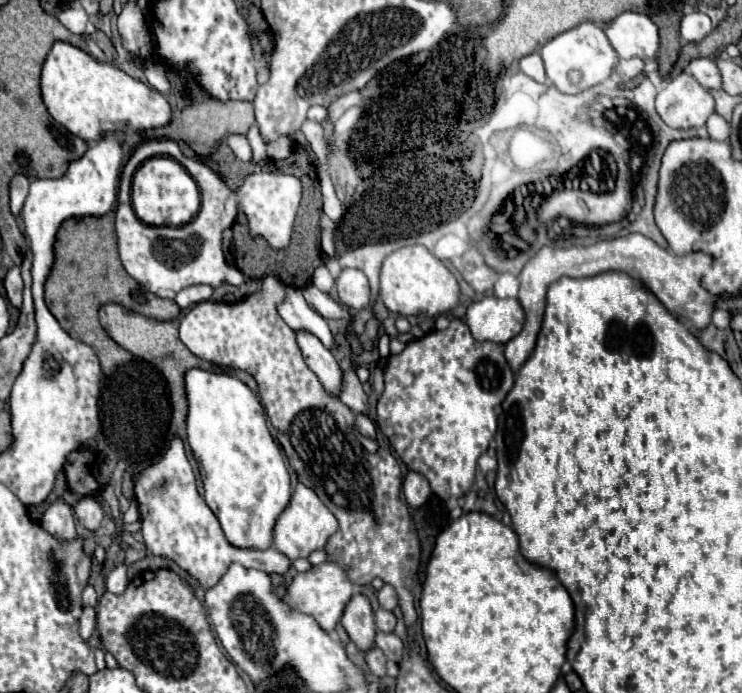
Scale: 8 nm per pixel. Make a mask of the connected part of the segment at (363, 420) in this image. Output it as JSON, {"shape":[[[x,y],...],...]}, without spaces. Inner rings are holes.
{"shape":[[[356,414],[356,428],[358,428],[358,432],[362,436],[376,438],[376,426],[374,426],[374,422],[366,414]]]}

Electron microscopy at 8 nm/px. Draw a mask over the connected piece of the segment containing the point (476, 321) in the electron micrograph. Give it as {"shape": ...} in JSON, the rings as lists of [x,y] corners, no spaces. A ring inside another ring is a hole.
{"shape":[[[486,296],[472,302],[466,310],[466,324],[478,340],[490,340],[506,344],[518,336],[524,326],[524,310],[516,298]]]}

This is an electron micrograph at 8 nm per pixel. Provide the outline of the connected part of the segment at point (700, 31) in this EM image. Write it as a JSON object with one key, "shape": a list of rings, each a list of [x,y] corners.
{"shape":[[[690,12],[682,18],[680,24],[680,38],[684,44],[696,44],[704,40],[712,32],[712,22],[702,12]]]}

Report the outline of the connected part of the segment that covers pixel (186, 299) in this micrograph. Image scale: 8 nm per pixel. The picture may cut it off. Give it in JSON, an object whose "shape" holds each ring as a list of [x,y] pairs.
{"shape":[[[206,284],[188,286],[188,288],[184,288],[184,290],[178,292],[178,296],[174,298],[174,302],[176,302],[182,310],[186,310],[186,308],[190,308],[190,306],[194,306],[194,304],[200,304],[200,302],[210,300],[212,292],[214,292],[214,288],[212,288],[212,286],[206,286]]]}

